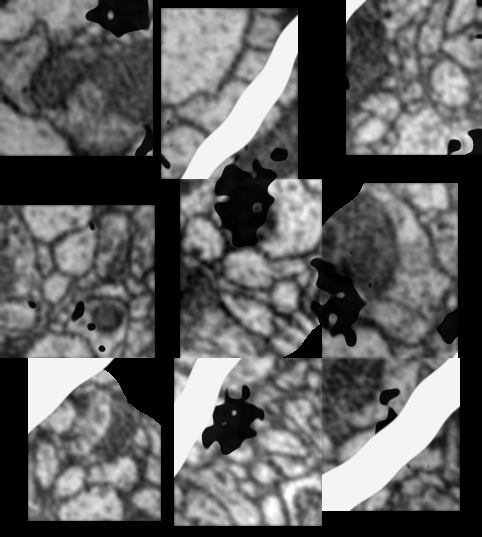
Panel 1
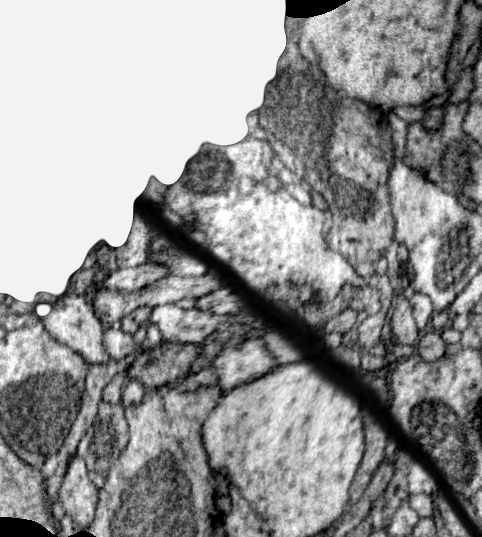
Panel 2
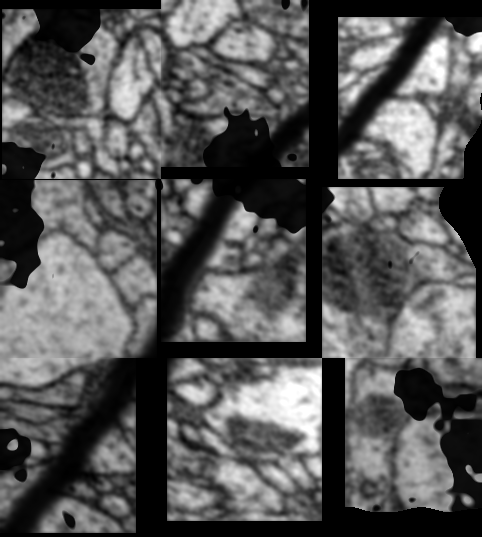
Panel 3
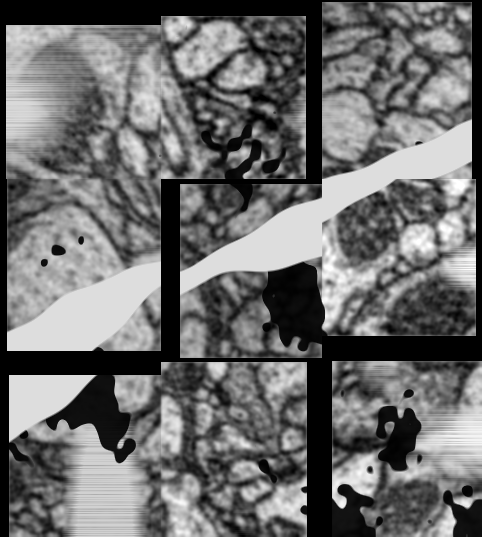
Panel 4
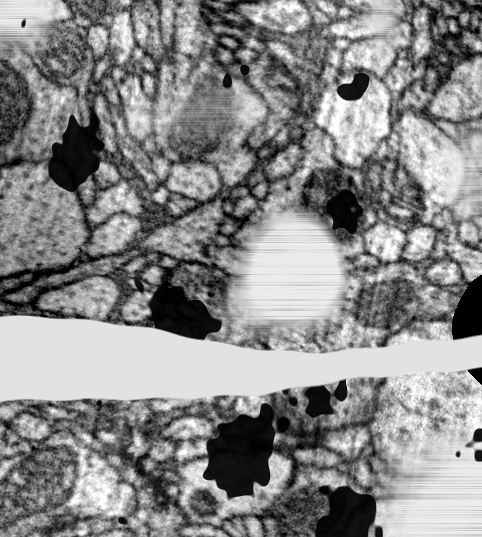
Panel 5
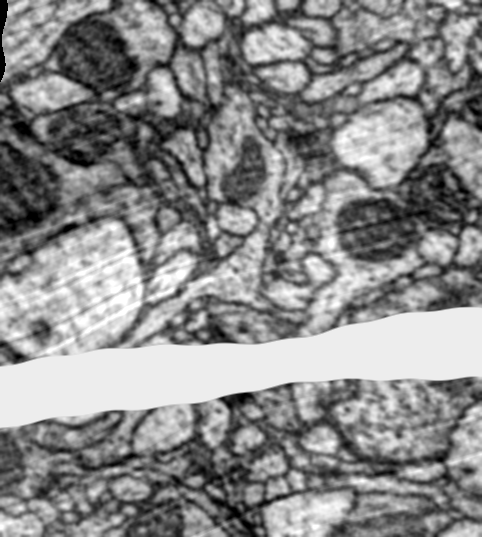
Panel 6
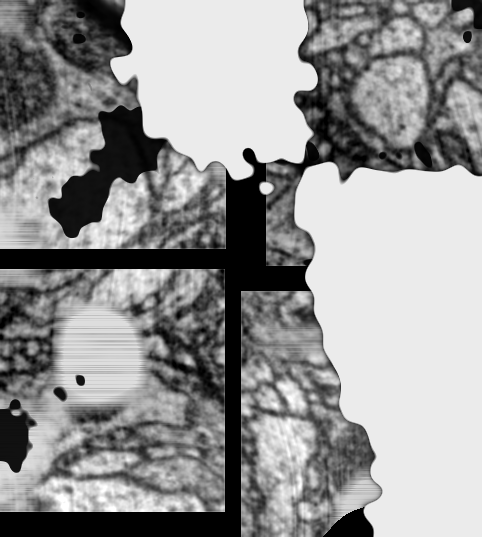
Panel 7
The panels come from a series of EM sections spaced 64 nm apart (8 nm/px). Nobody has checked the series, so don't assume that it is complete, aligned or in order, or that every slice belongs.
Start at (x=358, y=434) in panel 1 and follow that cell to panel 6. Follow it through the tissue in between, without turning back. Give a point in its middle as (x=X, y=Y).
(x=207, y=20)

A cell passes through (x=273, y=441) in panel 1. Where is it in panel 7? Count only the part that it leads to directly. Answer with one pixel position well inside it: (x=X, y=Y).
(x=257, y=369)

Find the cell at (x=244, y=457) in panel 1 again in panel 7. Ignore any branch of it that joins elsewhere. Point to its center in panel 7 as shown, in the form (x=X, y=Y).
(x=245, y=406)

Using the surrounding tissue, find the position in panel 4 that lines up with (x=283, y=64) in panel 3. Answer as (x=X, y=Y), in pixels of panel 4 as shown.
(x=283, y=86)

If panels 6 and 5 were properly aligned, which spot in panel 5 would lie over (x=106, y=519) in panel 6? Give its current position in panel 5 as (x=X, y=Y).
(x=0, y=448)

